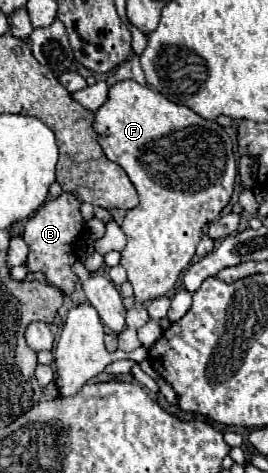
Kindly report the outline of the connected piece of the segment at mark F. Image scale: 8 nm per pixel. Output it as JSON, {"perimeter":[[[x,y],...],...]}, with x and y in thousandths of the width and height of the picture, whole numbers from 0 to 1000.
{"perimeter":[[[455,169],[410,186],[396,220],[358,237],[351,271],[403,338],[463,355],[522,414],[522,431],[478,444],[455,469],[455,490],[470,495],[478,512],[448,545],[448,558],[478,575],[478,596],[500,609],[500,647],[470,660],[470,693],[440,706],[440,740],[493,744],[522,732],[507,710],[515,693],[530,693],[552,677],[537,638],[612,626],[634,609],[649,609],[679,571],[716,554],[731,516],[754,503],[754,482],[813,461],[813,452],[858,427],[873,402],[881,334],[858,288],[806,254],[761,254],[701,224],[649,220],[590,190],[522,182],[500,169]]]}

